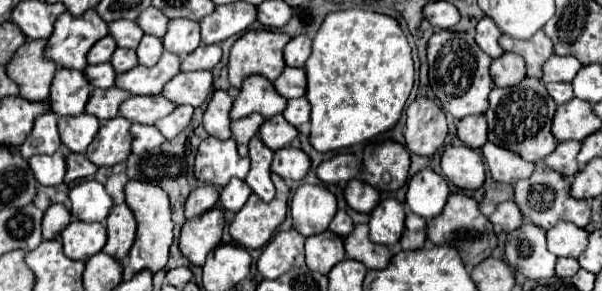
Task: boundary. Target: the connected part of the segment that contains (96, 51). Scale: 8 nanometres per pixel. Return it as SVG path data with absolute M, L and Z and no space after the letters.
M107 35L107 37L99 39L99 41L91 47L91 51L87 53L87 63L89 63L89 65L107 63L107 61L111 61L111 55L113 55L115 49L117 49L117 45L115 45L113 37Z

